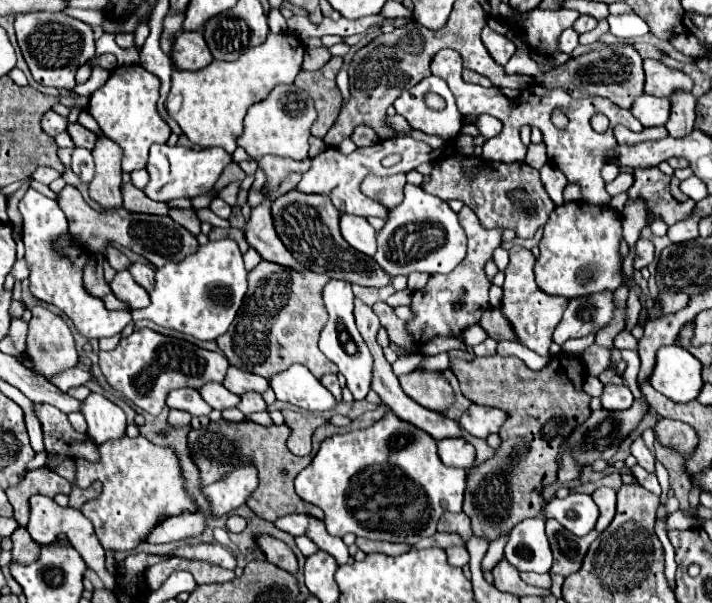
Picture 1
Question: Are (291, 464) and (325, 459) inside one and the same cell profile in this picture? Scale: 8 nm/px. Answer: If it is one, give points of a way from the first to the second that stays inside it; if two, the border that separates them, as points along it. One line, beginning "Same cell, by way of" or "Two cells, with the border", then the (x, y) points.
Two cells, with the border (307, 502), (301, 499), (295, 491), (294, 480), (305, 467), (311, 464), (313, 457), (315, 457), (319, 450), (320, 444), (327, 437), (336, 435)

